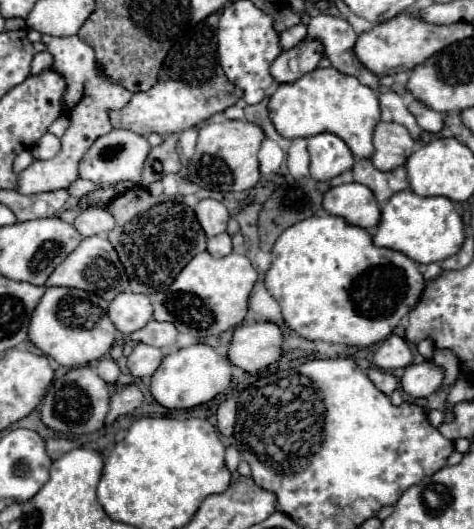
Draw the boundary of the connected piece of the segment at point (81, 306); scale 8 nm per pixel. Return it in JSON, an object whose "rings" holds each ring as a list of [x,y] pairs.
{"rings":[[[46,288],[28,326],[28,342],[68,368],[100,360],[110,352],[114,340],[116,328],[108,318],[108,302],[76,288]]]}

